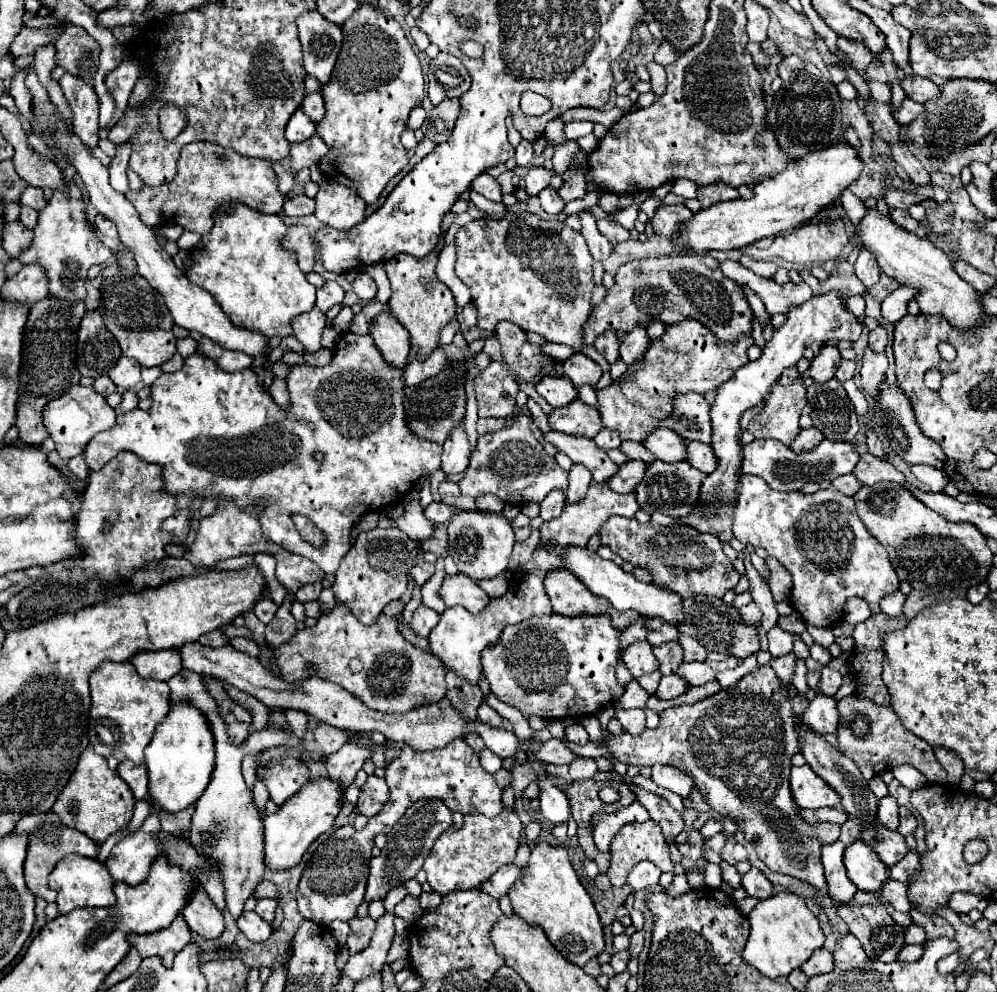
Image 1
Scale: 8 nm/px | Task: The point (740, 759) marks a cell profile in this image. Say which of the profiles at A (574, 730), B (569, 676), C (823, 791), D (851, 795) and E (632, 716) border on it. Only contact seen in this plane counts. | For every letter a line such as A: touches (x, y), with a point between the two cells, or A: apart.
A: touches (586, 730)
B: touches (588, 714)
C: touches (789, 789)
D: touches (797, 737)
E: touches (635, 734)

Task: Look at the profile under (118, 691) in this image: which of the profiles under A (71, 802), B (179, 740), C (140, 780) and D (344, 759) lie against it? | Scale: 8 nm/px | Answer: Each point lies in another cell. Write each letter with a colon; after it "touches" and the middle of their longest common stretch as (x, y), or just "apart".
A: touches (96, 751)
B: touches (154, 733)
C: touches (132, 761)
D: apart

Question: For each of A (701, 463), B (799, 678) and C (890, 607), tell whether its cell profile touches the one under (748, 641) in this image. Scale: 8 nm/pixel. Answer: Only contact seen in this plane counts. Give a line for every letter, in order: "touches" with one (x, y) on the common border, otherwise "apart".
A: apart
B: apart
C: apart

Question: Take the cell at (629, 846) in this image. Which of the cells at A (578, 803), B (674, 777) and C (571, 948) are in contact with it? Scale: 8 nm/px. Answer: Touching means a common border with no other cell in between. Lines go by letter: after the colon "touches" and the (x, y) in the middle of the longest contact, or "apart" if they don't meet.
A: touches (609, 862)
B: apart
C: apart

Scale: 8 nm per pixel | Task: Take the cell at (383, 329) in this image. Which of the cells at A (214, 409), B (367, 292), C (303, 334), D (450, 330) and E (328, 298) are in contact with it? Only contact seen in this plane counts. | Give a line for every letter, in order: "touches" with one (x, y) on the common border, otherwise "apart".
A: touches (382, 355)
B: apart
C: apart
D: apart
E: apart

